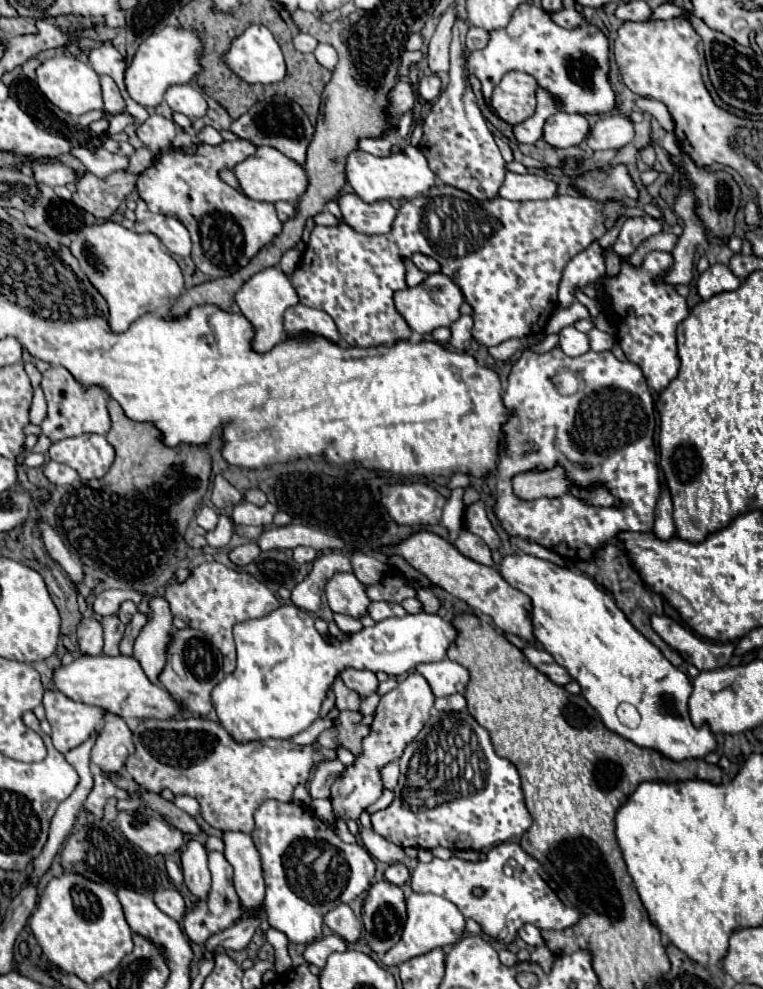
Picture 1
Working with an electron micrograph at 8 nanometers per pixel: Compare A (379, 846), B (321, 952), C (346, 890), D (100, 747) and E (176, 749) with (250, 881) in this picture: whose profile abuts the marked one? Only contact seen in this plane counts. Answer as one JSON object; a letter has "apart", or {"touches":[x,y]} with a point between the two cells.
{"A":"apart","B":"apart","C":{"touches":[260,865]},"D":"apart","E":{"touches":[237,830]}}

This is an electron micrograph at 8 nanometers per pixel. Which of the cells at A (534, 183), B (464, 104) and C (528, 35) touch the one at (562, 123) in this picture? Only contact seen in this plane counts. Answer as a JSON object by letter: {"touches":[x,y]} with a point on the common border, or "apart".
{"A":"apart","B":"apart","C":{"touches":[573,112]}}

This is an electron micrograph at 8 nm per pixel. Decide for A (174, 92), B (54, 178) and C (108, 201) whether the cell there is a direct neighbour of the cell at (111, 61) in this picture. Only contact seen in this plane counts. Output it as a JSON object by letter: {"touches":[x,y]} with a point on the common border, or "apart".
{"A":"apart","B":"apart","C":"apart"}

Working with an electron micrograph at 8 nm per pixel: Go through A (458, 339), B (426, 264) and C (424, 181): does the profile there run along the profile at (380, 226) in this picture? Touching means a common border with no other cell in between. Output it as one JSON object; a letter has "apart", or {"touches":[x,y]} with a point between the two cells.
{"A":"apart","B":"apart","C":{"touches":[369,202]}}

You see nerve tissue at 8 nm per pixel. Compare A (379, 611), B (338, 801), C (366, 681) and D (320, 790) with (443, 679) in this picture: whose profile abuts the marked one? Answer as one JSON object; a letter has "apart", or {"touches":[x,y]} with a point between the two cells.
{"A":"apart","B":{"touches":[426,681]},"C":"apart","D":"apart"}

